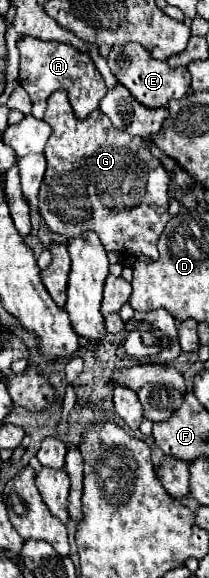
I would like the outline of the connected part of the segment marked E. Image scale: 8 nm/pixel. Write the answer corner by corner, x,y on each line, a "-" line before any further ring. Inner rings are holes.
127,43
127,45
117,45
111,47
109,51
109,69
117,77
117,81
129,89
129,93
149,109
159,109
167,107
171,99
181,99
189,91
191,75
186,67
171,68
166,61
155,60
149,57
149,53
139,45
139,43

